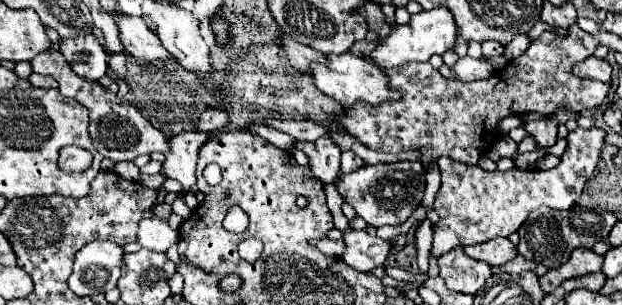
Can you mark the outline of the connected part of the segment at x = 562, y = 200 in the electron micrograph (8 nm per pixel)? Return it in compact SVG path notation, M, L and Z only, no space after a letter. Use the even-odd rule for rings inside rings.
M575 129L567 135L567 151L553 169L545 171L485 171L479 165L467 165L449 157L439 157L437 167L441 171L441 187L435 195L435 211L439 223L433 231L433 255L447 253L453 247L479 245L493 237L507 237L517 231L527 215L545 205L553 209L569 209L579 199L585 181L593 175L605 133L601 129Z

